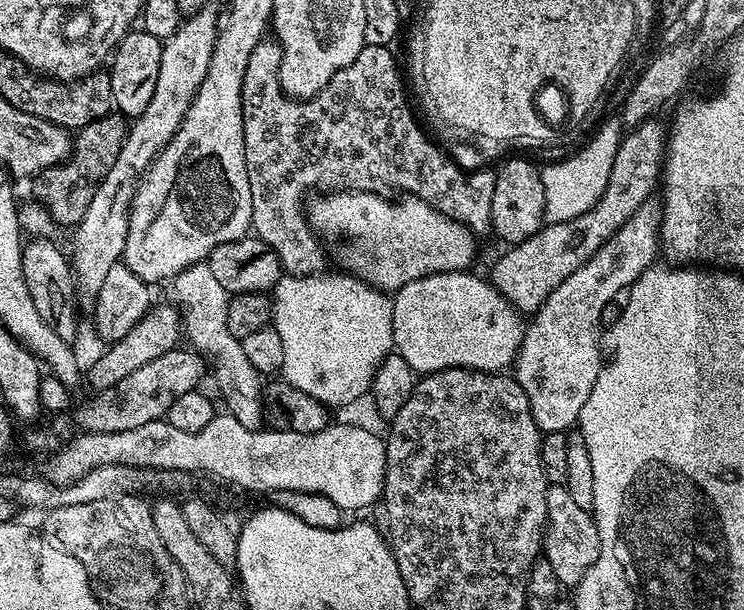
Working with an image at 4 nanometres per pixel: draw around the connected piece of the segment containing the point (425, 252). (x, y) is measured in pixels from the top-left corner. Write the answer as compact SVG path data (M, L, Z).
M358 189L348 191L325 191L307 201L306 217L309 229L326 245L333 244L332 256L341 264L345 273L351 274L361 284L375 288L377 292L395 294L402 286L423 276L433 276L439 272L462 272L471 269L476 256L477 237L466 224L459 224L431 208L424 200L407 194L399 198L389 198L378 192L363 192Z

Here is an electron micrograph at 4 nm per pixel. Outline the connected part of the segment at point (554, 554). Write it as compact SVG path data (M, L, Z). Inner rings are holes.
M552 486L549 487L546 494L546 514L548 515L546 527L542 533L542 556L550 562L550 566L556 575L557 585L574 586L586 574L586 570L594 564L594 558L598 556L598 530L596 523L592 521L591 511L582 506L578 506L578 502L574 502L574 498L570 498L567 487Z

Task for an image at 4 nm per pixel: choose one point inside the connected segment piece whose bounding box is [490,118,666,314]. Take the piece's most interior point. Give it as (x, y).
(526, 274)

